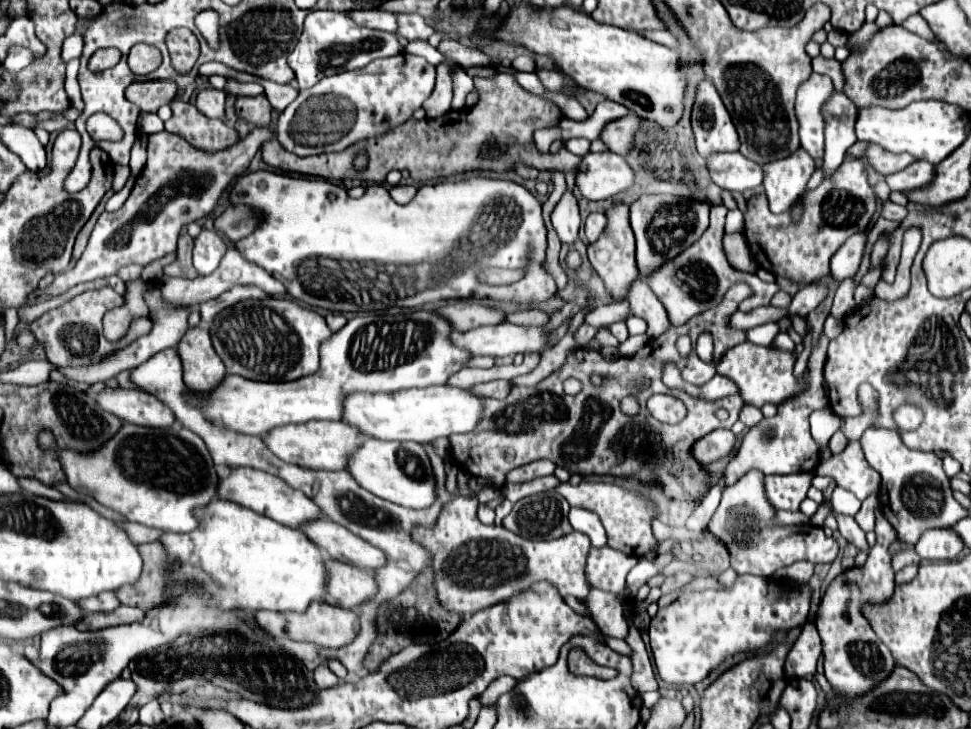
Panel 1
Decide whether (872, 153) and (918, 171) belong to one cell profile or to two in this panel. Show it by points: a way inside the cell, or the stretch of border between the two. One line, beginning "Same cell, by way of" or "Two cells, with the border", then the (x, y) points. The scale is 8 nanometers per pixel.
Two cells, with the border (886, 176), (889, 174), (895, 174), (895, 172), (900, 172), (901, 170), (907, 168), (907, 166), (910, 166), (913, 162), (920, 161), (920, 159)

